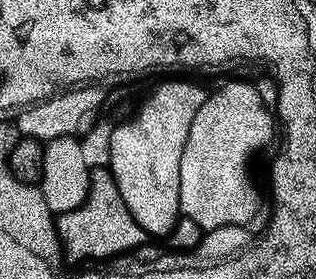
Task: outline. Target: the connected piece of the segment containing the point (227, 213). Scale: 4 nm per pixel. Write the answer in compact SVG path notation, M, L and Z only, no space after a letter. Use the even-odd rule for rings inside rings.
M217 87L208 99L208 116L204 116L204 108L200 107L198 115L194 117L194 123L190 125L190 138L186 138L186 150L182 150L182 170L180 171L180 210L183 219L193 220L203 230L214 228L238 228L251 225L256 211L260 208L260 192L248 173L248 163L255 152L264 152L268 141L268 132L264 128L270 127L264 124L271 114L268 108L248 108L248 88ZM228 100L240 108L240 116L228 116Z

